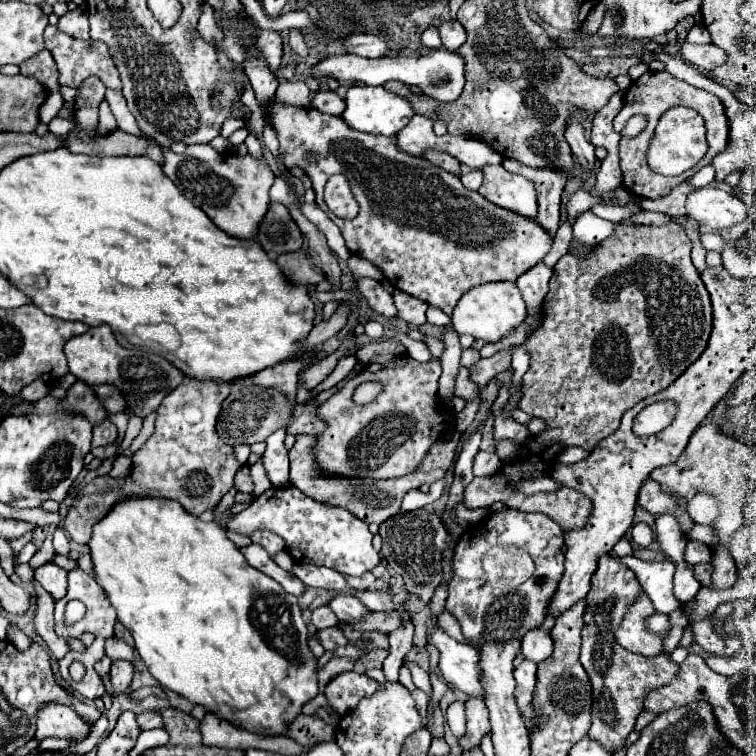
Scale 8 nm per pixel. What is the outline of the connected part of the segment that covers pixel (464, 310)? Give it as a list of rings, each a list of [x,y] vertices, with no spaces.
[[[491,282],[471,288],[459,300],[451,324],[459,334],[471,334],[473,338],[481,338],[485,342],[499,342],[501,338],[509,336],[527,316],[525,302],[515,282]]]

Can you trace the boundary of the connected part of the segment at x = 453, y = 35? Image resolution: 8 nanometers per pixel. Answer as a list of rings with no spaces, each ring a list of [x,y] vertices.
[[[457,20],[443,22],[439,26],[439,36],[441,36],[443,48],[447,48],[447,50],[457,50],[465,42],[465,38],[467,38],[465,36],[465,28]]]

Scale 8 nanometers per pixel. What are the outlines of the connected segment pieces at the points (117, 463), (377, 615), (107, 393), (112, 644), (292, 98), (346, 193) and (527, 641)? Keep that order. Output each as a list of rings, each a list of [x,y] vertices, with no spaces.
[[[118,455],[112,463],[112,469],[110,471],[110,476],[113,478],[126,477],[130,474],[132,467],[132,461],[130,458],[124,455]]]
[[[397,610],[393,612],[373,612],[369,616],[369,620],[365,624],[353,624],[353,628],[357,630],[379,630],[379,632],[393,632],[397,628],[401,628],[401,614]]]
[[[95,386],[95,396],[103,400],[107,414],[115,414],[125,408],[125,398],[119,394],[119,388],[115,386]]]
[[[117,637],[107,639],[105,654],[109,656],[112,661],[129,660],[129,662],[133,662],[133,660],[135,660],[135,656],[133,656],[133,648]]]
[[[302,81],[286,82],[278,86],[276,99],[281,104],[307,108],[311,103],[310,89]]]
[[[343,174],[333,175],[327,180],[324,198],[328,208],[339,217],[353,219],[359,212],[359,205],[353,198],[349,181]]]
[[[529,630],[521,642],[521,656],[525,660],[531,660],[535,664],[543,662],[545,658],[549,658],[549,654],[553,652],[553,640],[547,632],[543,630]]]

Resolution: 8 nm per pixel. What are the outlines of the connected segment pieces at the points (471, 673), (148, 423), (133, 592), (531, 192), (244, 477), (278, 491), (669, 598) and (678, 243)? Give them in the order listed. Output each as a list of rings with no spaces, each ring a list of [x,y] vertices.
[[[437,624],[429,628],[429,640],[439,648],[439,654],[441,654],[439,670],[443,680],[467,696],[483,698],[485,696],[485,690],[481,684],[483,672],[479,668],[477,648],[453,640],[443,630],[439,630]]]
[[[152,412],[149,416],[147,416],[143,422],[143,427],[139,433],[139,435],[133,440],[130,450],[132,453],[135,453],[140,447],[148,440],[148,438],[154,432],[154,424],[157,413]]]
[[[129,498],[121,500],[119,504],[113,506],[113,510],[93,526],[93,538],[89,542],[91,548],[91,558],[97,574],[99,586],[105,590],[109,602],[117,610],[117,618],[129,628],[129,632],[135,638],[135,648],[149,668],[151,676],[165,686],[167,690],[177,692],[179,696],[187,698],[189,702],[203,706],[207,712],[215,714],[217,718],[243,728],[253,734],[265,734],[265,736],[279,736],[285,734],[293,718],[301,714],[301,708],[313,700],[319,692],[317,686],[317,658],[313,656],[309,648],[309,630],[307,624],[301,618],[301,608],[297,604],[297,598],[283,592],[273,578],[261,574],[259,570],[253,570],[247,562],[245,556],[239,552],[239,548],[227,538],[225,530],[219,528],[215,522],[201,522],[197,516],[187,514],[179,502],[171,502],[165,498]]]
[[[483,166],[481,170],[485,178],[479,188],[479,194],[483,198],[525,218],[537,216],[535,188],[527,178],[509,174],[503,166]]]
[[[243,466],[243,468],[237,472],[235,488],[237,488],[239,492],[251,492],[251,490],[253,490],[253,482],[251,482],[251,478],[249,478],[249,470],[247,470],[247,466]]]
[[[295,486],[269,488],[265,494],[255,498],[247,510],[235,514],[229,522],[229,528],[245,536],[255,530],[271,530],[287,542],[287,552],[295,558],[295,562],[327,566],[347,576],[361,576],[381,562],[379,552],[375,552],[371,544],[373,534],[369,532],[367,522],[355,518],[345,508],[321,504],[305,496]]]
[[[619,558],[629,570],[637,574],[637,580],[643,592],[651,598],[657,612],[671,614],[673,610],[681,608],[681,602],[673,596],[673,562],[643,562],[635,558]]]
[[[617,224],[613,236],[601,242],[584,258],[566,254],[553,268],[549,294],[543,300],[543,322],[537,332],[525,342],[531,354],[531,368],[525,374],[525,390],[519,408],[535,418],[541,418],[547,428],[521,444],[521,452],[503,462],[497,474],[487,478],[473,478],[465,488],[467,508],[487,508],[493,502],[503,502],[507,508],[521,512],[539,512],[555,520],[563,532],[585,526],[589,520],[591,502],[581,492],[571,488],[559,490],[555,496],[531,494],[525,496],[515,490],[523,480],[531,480],[535,472],[547,474],[563,448],[579,446],[593,450],[603,438],[613,434],[621,418],[637,402],[653,396],[671,382],[675,382],[705,350],[711,334],[711,302],[705,284],[691,262],[691,240],[685,230],[675,224],[645,226],[645,224]]]

